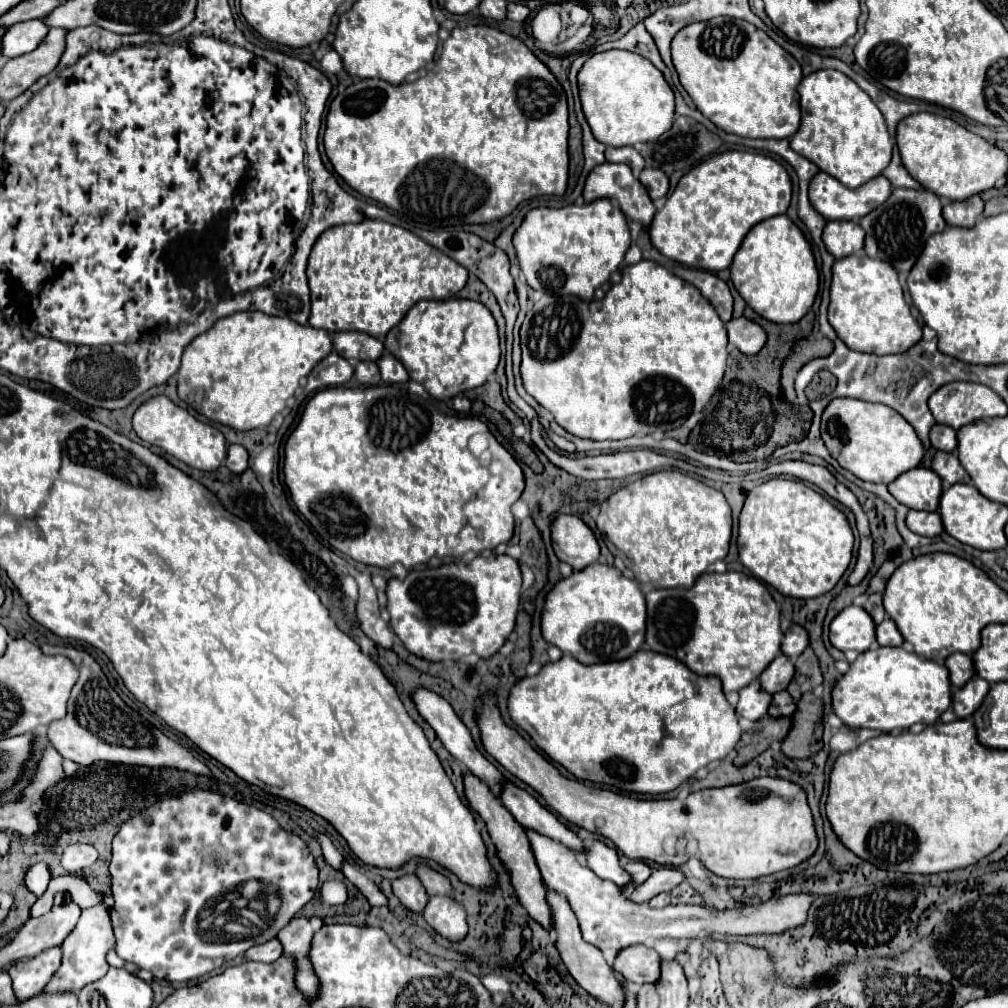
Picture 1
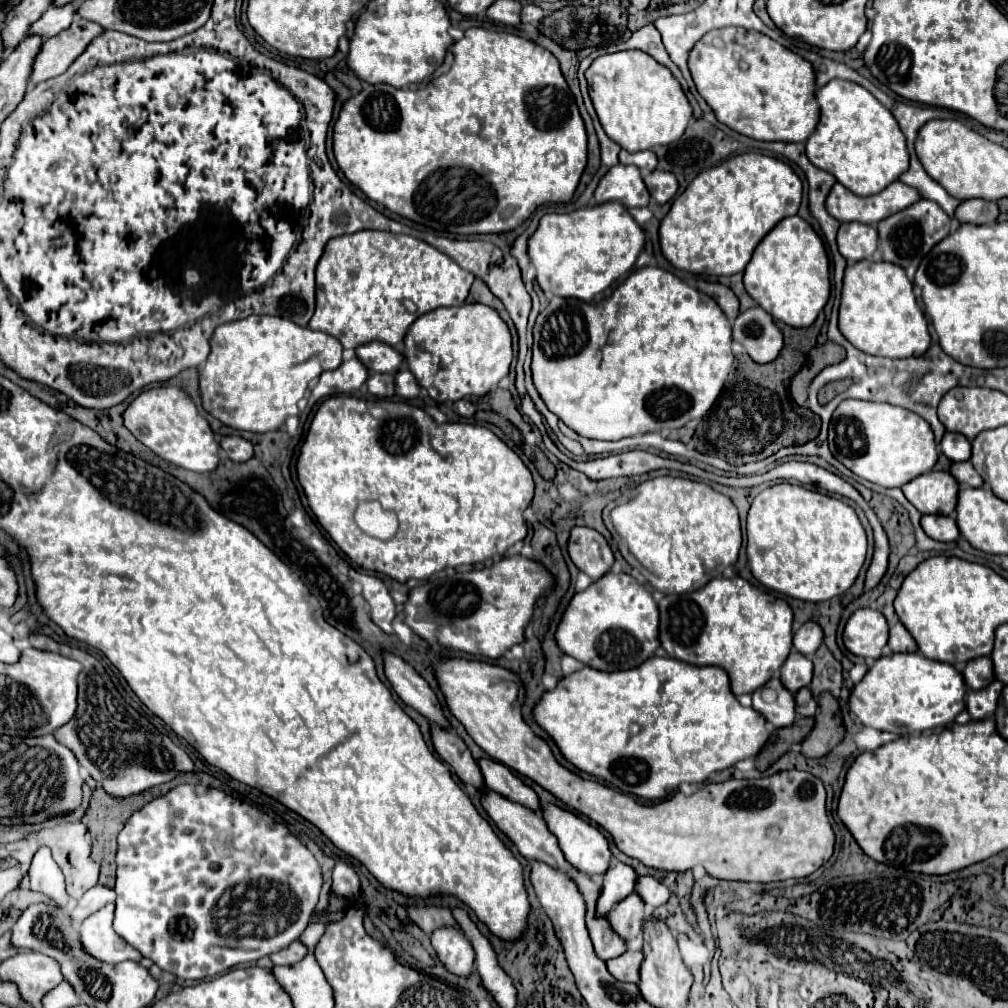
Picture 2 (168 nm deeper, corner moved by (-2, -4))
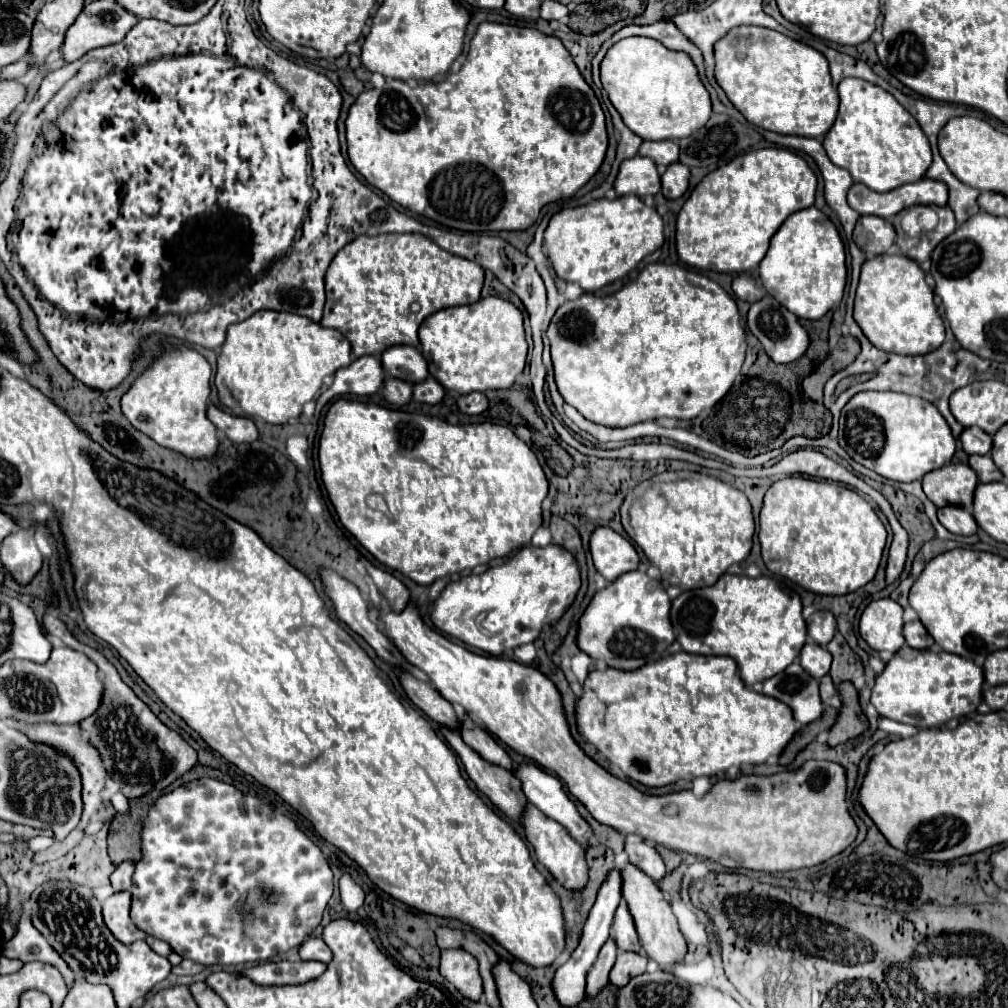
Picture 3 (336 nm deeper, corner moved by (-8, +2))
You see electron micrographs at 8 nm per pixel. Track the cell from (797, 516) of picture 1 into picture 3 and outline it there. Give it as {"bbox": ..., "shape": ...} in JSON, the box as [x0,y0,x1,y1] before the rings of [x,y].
{"bbox":[759,477,887,595],"shape":[[[785,477],[765,493],[759,519],[767,569],[817,595],[847,595],[867,585],[881,563],[887,531],[873,507],[853,489],[807,477]]]}

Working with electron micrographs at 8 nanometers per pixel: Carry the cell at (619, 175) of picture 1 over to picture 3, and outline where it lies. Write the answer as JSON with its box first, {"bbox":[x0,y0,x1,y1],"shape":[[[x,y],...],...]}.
{"bbox":[615,155,661,195],"shape":[[[635,155],[621,163],[619,175],[615,179],[617,195],[655,195],[661,191],[661,177],[657,165],[649,157]]]}

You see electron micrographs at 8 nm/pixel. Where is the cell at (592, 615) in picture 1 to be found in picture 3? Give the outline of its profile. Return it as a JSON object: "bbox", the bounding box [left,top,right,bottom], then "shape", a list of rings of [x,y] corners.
{"bbox":[577,571,675,671],"shape":[[[643,571],[623,573],[609,587],[595,593],[591,605],[579,621],[577,645],[591,659],[605,661],[607,667],[623,671],[639,669],[661,659],[661,649],[665,653],[675,641],[669,611],[671,599],[667,597],[661,579],[653,579]]]}

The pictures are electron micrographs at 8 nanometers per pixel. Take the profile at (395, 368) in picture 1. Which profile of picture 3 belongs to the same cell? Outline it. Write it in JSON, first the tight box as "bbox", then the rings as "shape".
{"bbox":[413,377,445,405],"shape":[[[429,377],[423,383],[419,383],[419,385],[413,387],[413,399],[415,401],[429,403],[429,405],[437,405],[437,403],[443,401],[443,397],[445,397],[443,385],[439,385],[437,379],[433,379],[433,377]]]}

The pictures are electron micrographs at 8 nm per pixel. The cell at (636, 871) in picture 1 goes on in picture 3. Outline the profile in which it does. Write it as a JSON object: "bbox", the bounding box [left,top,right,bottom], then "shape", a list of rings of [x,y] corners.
{"bbox":[553,869,621,1007],"shape":[[[613,869],[609,873],[607,881],[603,883],[603,887],[599,889],[599,895],[597,895],[597,901],[595,901],[593,909],[589,911],[589,919],[585,923],[583,937],[581,937],[577,949],[571,953],[569,961],[555,971],[553,993],[555,993],[555,999],[559,1001],[559,1005],[563,1005],[563,1007],[575,1007],[575,1005],[579,1005],[583,1001],[583,997],[585,997],[585,977],[587,977],[587,971],[593,967],[599,949],[609,939],[613,915],[615,915],[615,909],[617,909],[619,901],[621,901],[621,871],[619,869]]]}

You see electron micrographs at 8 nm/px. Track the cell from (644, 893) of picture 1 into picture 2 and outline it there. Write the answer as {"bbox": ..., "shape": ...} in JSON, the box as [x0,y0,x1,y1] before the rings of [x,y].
{"bbox":[609,893,645,941],"shape":[[[631,893],[625,897],[617,907],[609,913],[609,923],[611,927],[625,939],[631,941],[635,939],[641,921],[645,919],[645,903],[641,901],[639,893]]]}

